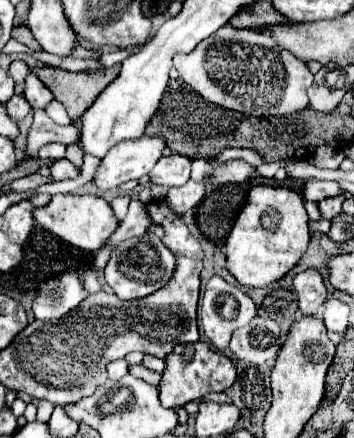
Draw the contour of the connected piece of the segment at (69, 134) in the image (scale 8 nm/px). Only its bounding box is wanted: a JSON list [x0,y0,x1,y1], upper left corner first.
[23,110,79,160]

